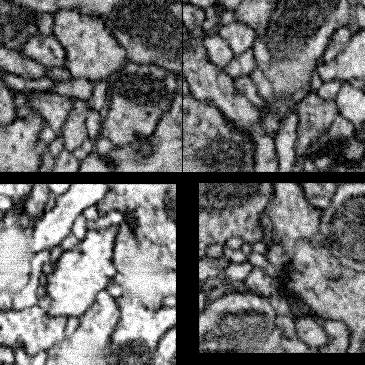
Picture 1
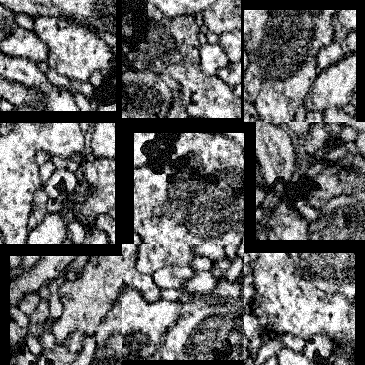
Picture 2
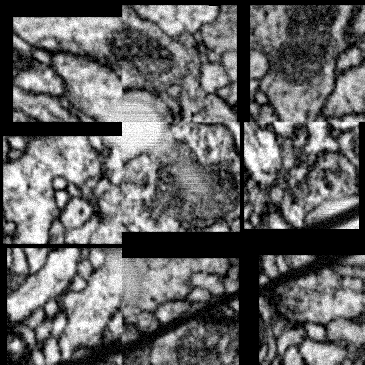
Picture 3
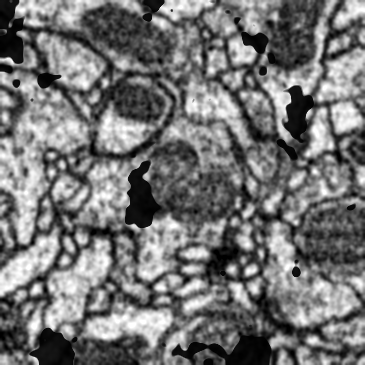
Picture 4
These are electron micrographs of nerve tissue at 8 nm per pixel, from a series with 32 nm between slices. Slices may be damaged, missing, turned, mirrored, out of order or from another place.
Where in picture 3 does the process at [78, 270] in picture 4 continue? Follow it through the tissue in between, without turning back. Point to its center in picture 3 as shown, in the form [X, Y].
[88, 312]

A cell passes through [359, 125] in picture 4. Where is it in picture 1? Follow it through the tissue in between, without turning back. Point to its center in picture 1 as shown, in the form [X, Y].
[353, 104]

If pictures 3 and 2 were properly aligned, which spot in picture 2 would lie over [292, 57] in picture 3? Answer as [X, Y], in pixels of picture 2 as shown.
[273, 53]

